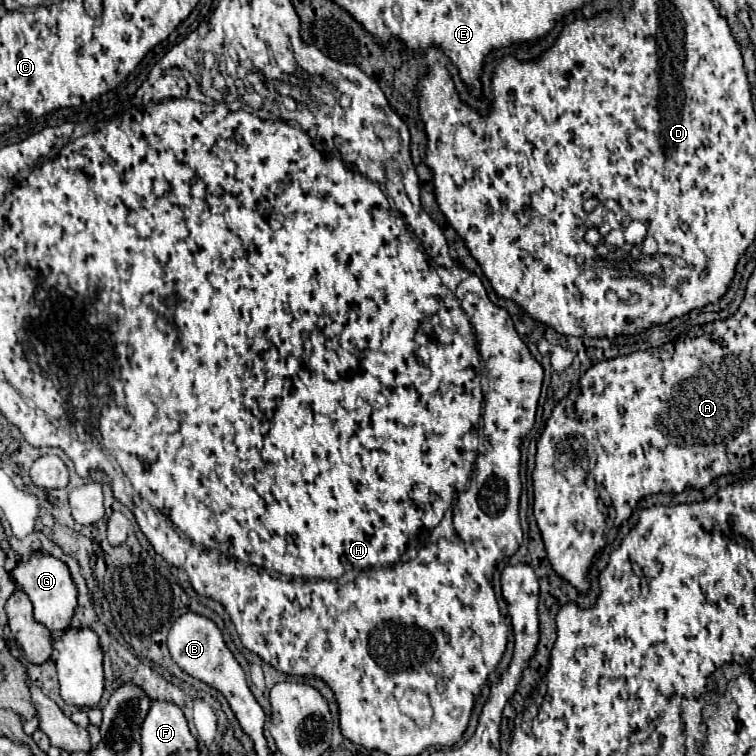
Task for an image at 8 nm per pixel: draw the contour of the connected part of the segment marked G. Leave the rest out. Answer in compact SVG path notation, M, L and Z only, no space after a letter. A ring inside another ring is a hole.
M37 552L37 554L29 556L25 562L21 560L17 564L17 568L11 572L11 580L33 602L33 616L39 624L47 626L51 632L67 630L71 626L71 618L75 614L75 608L77 608L77 590L75 590L75 584L71 580L69 568L61 560L57 560L49 554Z

